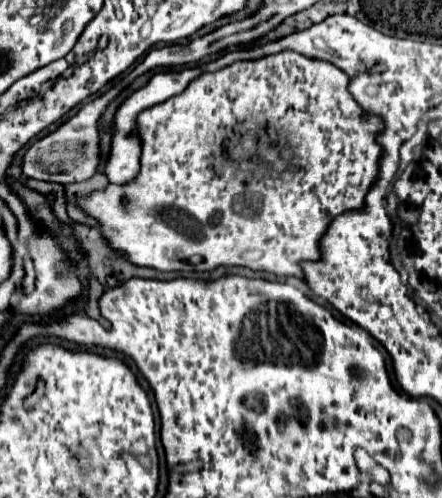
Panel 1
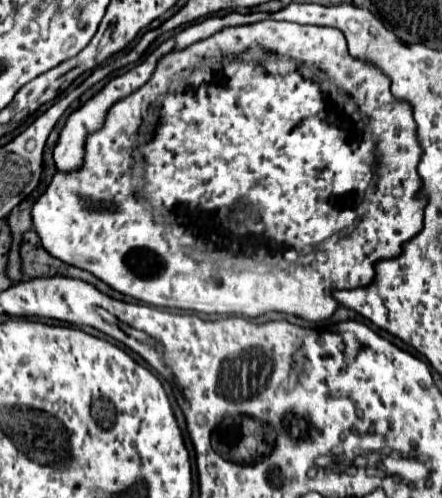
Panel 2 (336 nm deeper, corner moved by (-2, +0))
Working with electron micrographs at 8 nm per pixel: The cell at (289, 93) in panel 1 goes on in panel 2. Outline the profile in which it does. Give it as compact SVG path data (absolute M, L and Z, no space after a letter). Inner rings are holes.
M263 20L263 22L257 22L257 24L249 24L249 26L239 26L239 28L227 28L227 30L223 30L223 32L219 32L219 34L217 34L217 36L213 36L213 38L207 38L207 40L201 40L201 42L197 42L197 44L193 44L193 46L189 46L189 48L185 48L185 50L175 50L175 52L171 52L171 54L167 54L167 56L165 56L165 58L161 58L161 60L159 60L159 66L157 66L157 72L155 72L155 76L153 76L153 80L151 80L151 82L149 82L149 84L145 84L145 86L143 86L143 88L139 88L139 90L135 90L135 92L133 92L133 94L131 94L131 96L129 96L129 98L123 98L123 100L119 100L119 102L117 102L117 104L115 104L115 106L113 106L113 108L111 108L111 110L109 110L109 114L107 114L107 118L105 118L105 126L103 126L103 130L99 130L99 132L95 132L95 134L89 134L89 136L87 136L87 142L85 142L85 164L83 164L83 168L81 168L81 170L79 170L79 172L75 172L75 174L63 174L63 172L57 172L57 174L55 174L55 176L53 176L53 180L51 180L51 184L49 184L49 188L47 188L47 190L45 190L45 194L43 194L43 196L39 196L39 200L37 200L37 202L35 202L35 206L33 206L33 224L35 224L35 230L37 230L37 234L39 234L39 238L41 238L41 244L43 244L43 246L45 246L45 250L47 250L47 252L49 252L49 254L53 254L53 256L55 256L55 258L59 258L59 260L63 260L63 262L67 262L67 264L71 264L71 266L77 266L77 268L81 268L81 270L87 270L87 272L91 272L91 274L95 274L95 276L97 276L97 278L101 278L101 280L103 280L103 282L107 282L107 284L109 284L109 286L111 286L111 288L113 288L113 290L117 290L117 292L121 292L121 294L127 294L127 296L131 296L131 298L137 298L137 300L141 300L141 302L147 302L147 304L153 304L153 306L157 306L157 308L181 308L181 310L185 310L185 311L187 311L187 312L190 312L190 313L194 313L194 314L196 314L196 315L198 315L198 316L199 316L199 317L200 317L200 318L202 318L202 319L204 319L204 320L211 320L211 321L214 321L214 320L219 320L219 319L222 319L222 318L225 318L225 317L228 317L228 316L231 316L231 315L237 315L237 316L249 316L249 318L257 318L257 316L261 316L261 314L265 314L265 312L273 312L273 310L277 310L277 312L285 312L285 314L295 314L295 316L301 316L301 318L305 318L305 320L311 320L311 322L319 322L319 320L325 320L325 318L329 318L329 316L331 316L331 314L333 314L333 312L335 312L335 308L337 308L337 306L339 306L339 304L337 304L337 302L335 302L335 300L333 300L333 296L331 296L331 290L335 290L335 288L357 288L357 286L367 286L367 284L369 284L369 282L371 282L371 280L373 280L373 274L375 274L375 270L373 270L373 262L377 262L377 260L383 260L383 258L395 258L395 256L399 256L399 254L401 254L401 246L403 246L403 242L407 242L407 240L411 240L411 238L413 238L413 236L415 236L415 234L417 234L417 232L419 232L419 230L421 230L421 226L423 226L423 206L425 206L425 202L423 202L423 200L419 200L419 198L417 198L417 196L415 196L415 194L417 194L417 192L419 192L419 188L421 188L421 178L419 178L419 174L417 174L417 164L419 164L419 154L421 154L421 148L419 148L419 142L417 142L417 136L415 136L415 126L413 126L413 116L411 116L411 106L409 106L409 104L407 104L407 102L401 102L401 100L397 100L397 98L393 98L393 94L391 94L391 90L389 90L389 78L387 78L387 76L383 76L383 74L381 74L381 72L379 72L379 70L375 70L375 68L373 68L373 66L367 66L367 64L363 64L363 62L361 62L361 60L355 60L355 58L351 58L351 56L349 56L349 52L347 52L347 42L345 42L345 36L343 36L343 32L341 32L341 30L337 30L337 28L319 28L319 26L301 26L301 24L293 24L293 22L275 22L275 20ZM247 48L263 48L263 50L265 50L265 52L269 52L269 56L267 56L267 58L263 58L263 60L255 60L255 62L249 62L249 60L237 60L237 56L239 56L239 52L243 52L243 50L247 50ZM211 58L215 58L215 60L221 60L221 58L225 58L225 60L223 60L223 62L225 62L225 64L223 64L223 68L221 68L221 70L215 70L215 68L211 68L211 66L209 66L209 64L207 64L207 60L211 60ZM181 84L185 84L185 88L183 88L183 86L182 86L182 85L181 85ZM343 90L345 90L345 92L343 92ZM171 93L173 93L173 94L171 94ZM167 95L169 95L169 96L167 96ZM349 96L351 96L351 98L349 98ZM166 97L167 97L167 98L166 98ZM157 100L162 100L162 102L161 102L161 105L160 105L160 106L159 106L159 107L158 107L158 108L157 108L157 106L156 106L156 101L157 101ZM349 100L353 100L353 102L355 102L355 104L359 104L359 108L361 108L361 110L365 110L365 112L366 112L366 113L367 113L367 115L368 115L368 116L369 116L369 126L371 126L371 128L369 128L369 126L367 126L367 120L365 120L365 116L363 116L363 114L361 114L361 112L359 112L359 110L357 110L357 108L355 108L355 106L353 106L353 104L351 104L351 102L349 102ZM162 104L163 104L163 108L162 108ZM144 116L145 116L145 117L144 117ZM143 117L144 117L144 118L143 118ZM140 130L141 130L141 131L140 131ZM371 130L373 130L373 132L371 132ZM373 134L383 134L383 136L381 136L381 138L379 138L379 140L377 140L377 152L379 152L379 156L377 156L377 166L375 166L375 174L377 174L377 182L375 182L375 183L373 183L373 184L371 184L371 185L370 185L370 186L369 186L369 182L371 182L371 180L373 180L373 158L375 158L375 138L373 138ZM135 138L136 138L136 140L135 140ZM150 141L151 141L151 142L150 142ZM133 142L134 142L134 143L133 143ZM148 143L149 143L149 144L148 144ZM133 144L134 144L134 145L133 145ZM131 146L133 146L133 148L132 148L132 165L131 165ZM73 178L75 178L75 180L73 180ZM374 185L375 185L375 186L374 186ZM367 186L369 186L369 187L368 187L368 188L367 188ZM365 188L367 188L367 190L366 190L366 191L365 191L365 192L364 192L364 193L363 193L363 190L365 190ZM361 194L362 194L362 195L361 195ZM359 196L361 196L361 198L360 198L360 201L366 201L366 202L367 202L367 203L368 203L368 211L369 211L369 212L367 212L367 214L365 214L365 216L363 216L363 218L359 218L359 216L357 216L357 212L355 212L355 204L357 204L357 202L359 202ZM153 204L157 204L157 206L160 206L160 207L159 207L159 208L157 208L157 206L155 206L155 205L153 205ZM178 208L179 208L179 212L181 212L181 218L183 218L183 224L185 224L185 226L195 226L195 230L197 230L197 226L201 226L201 236L199 236L199 235L196 235L196 234L194 234L194 233L193 233L193 232L192 232L192 231L191 231L191 230L190 230L190 229L188 229L188 228L186 228L186 227L185 227L185 226L183 226L183 225L181 225L181 224L180 224L180 222L179 222L179 216L178 216L178 213L177 213L177 210L178 210ZM357 218L359 218L359 222L357 222L357 226L355 226L355 220L357 220ZM245 220L247 220L247 222L245 222ZM349 226L355 226L355 228L353 228L353 232L351 232L351 230L349 230L349 232L341 232L341 234L337 234L337 240L327 240L327 244L321 244L321 248L319 248L319 254L317 254L317 258L315 258L315 254L314 254L314 253L309 253L309 252L313 252L313 250L315 250L315 246L317 246L317 244L319 244L319 242L323 242L323 240L325 240L325 238L329 238L329 236L331 236L331 234L335 234L335 232L339 232L339 230L343 230L343 228L349 228ZM202 236L207 236L207 238L205 238L205 237L202 237ZM208 238L211 238L211 240L213 240L213 242L215 242L215 244L225 244L225 242L231 242L231 243L229 243L229 245L227 245L227 246L221 246L221 247L219 247L219 246L216 246L216 245L215 245L215 246L212 246L212 247L211 247L211 246L209 246L209 243L208 243L208 241L207 241L207 240L208 240ZM253 240L259 240L259 242L263 242L263 244L267 244L267 246L269 246L269 248L273 248L273 250L281 250L281 252L285 252L285 250L291 250L291 254L285 254L285 258L289 258L289 260L297 260L297 256L299 256L299 254L303 254L303 255L302 255L302 258L301 258L301 261L302 261L302 264L291 264L291 266L289 266L289 268L287 268L287 270L286 270L286 266L287 266L287 264L288 264L288 263L287 263L287 262L286 262L286 260L285 260L285 259L284 259L284 257L283 257L283 255L282 255L282 253L281 253L281 252L279 252L279 251L276 251L276 252L274 252L274 253L271 253L271 252L268 252L268 251L267 251L267 252L266 252L266 253L261 253L261 252L257 252L257 251L256 251L256 249L255 249L255 250L254 250L254 251L253 251L253 252L252 252L252 254L257 254L257 256L261 256L261 258L265 258L265 260L267 260L267 264L269 264L269 266L271 266L271 270L269 270L269 268L267 268L267 266L261 266L261 260L253 260L253 266L251 266L251 268L243 268L243 270L233 270L233 268L229 268L229 270L227 270L227 268L221 268L221 266L217 266L217 264L215 264L215 262L207 262L207 260L225 260L225 262L229 262L229 264L235 264L235 254L237 254L237 252L243 252L243 254L245 254L245 252L244 252L244 251L243 251L243 250L242 250L242 249L241 249L241 246L240 246L240 245L239 245L239 244L238 244L238 243L236 243L236 242L241 242L241 244L247 244L247 242L253 242ZM205 243L206 243L206 245L204 245L204 244L205 244ZM207 243L208 243L208 245L207 245ZM307 255L308 255L308 256L307 256ZM314 259L315 259L315 260L314 260ZM304 263L306 263L306 265L305 265L305 266L303 266L303 265L304 265ZM308 265L309 265L309 266L308 266Z

